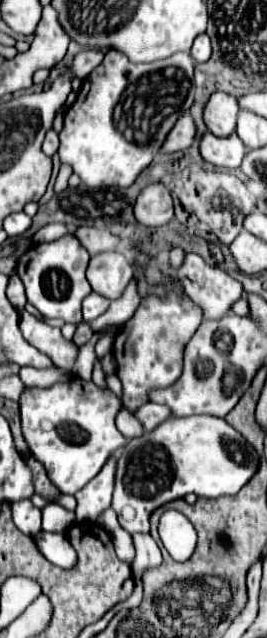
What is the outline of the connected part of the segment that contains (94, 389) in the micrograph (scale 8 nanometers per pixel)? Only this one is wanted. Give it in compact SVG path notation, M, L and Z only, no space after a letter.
M70 377L70 381L54 383L52 387L26 387L20 395L20 419L22 419L22 435L28 443L28 449L36 461L44 465L50 481L68 495L74 495L80 487L84 487L90 479L94 479L104 467L108 455L114 449L120 449L126 439L116 429L116 415L122 409L120 397L116 397L110 389L102 389L92 381L84 381L80 377Z

